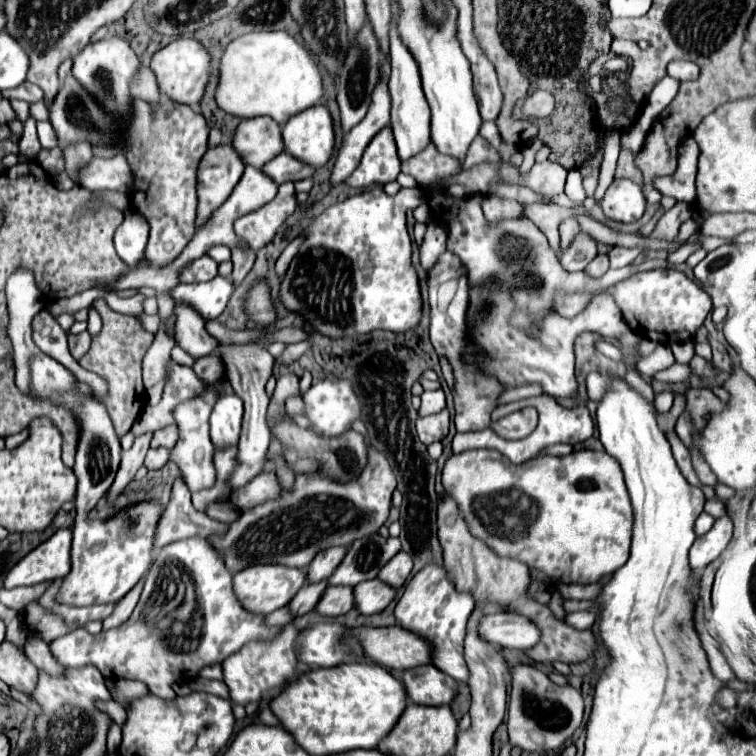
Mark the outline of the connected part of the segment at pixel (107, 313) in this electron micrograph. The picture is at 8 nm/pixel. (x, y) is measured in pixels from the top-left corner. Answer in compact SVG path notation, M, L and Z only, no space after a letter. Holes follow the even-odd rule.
M96 298L90 304L90 308L98 310L98 314L102 316L102 330L98 336L92 338L90 350L80 358L80 366L84 366L90 372L96 372L98 376L102 376L108 382L108 396L104 396L102 402L108 406L108 412L116 426L118 436L122 436L132 428L134 420L138 418L138 414L144 406L142 358L144 358L146 350L150 348L154 334L144 330L140 318L118 314L118 312L110 310L104 298ZM136 384L138 384L138 388L136 388Z

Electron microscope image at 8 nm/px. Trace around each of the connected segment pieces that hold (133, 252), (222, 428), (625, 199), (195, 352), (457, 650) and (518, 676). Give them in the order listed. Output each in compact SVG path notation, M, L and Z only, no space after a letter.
M134 210L124 212L124 220L116 228L116 234L114 234L114 246L116 246L118 256L128 266L134 268L140 262L140 258L144 256L146 242L148 242L146 218L142 218L142 214L138 214Z
M236 394L220 396L210 416L210 436L214 446L224 448L238 444L240 422L242 422L242 400Z
M614 180L600 200L602 212L614 222L636 222L644 214L646 198L632 180Z
M184 304L176 306L176 344L192 358L204 358L216 352L218 342L204 330L204 318Z
M430 564L424 566L414 578L410 578L404 586L404 594L398 598L394 608L394 618L398 624L426 640L430 640L430 658L432 664L438 666L444 674L452 676L454 680L466 682L468 680L468 666L464 662L462 644L466 634L466 622L474 610L474 598L470 594L460 594L454 584L448 580L446 570Z
M530 664L512 666L512 688L508 702L508 736L510 744L528 752L550 752L560 748L580 726L584 700L572 686L554 684L544 672Z

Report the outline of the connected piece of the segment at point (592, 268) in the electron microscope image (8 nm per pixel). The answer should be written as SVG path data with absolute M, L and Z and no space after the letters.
M598 254L598 256L584 268L584 272L586 272L588 276L594 276L594 278L602 276L606 270L608 270L608 256L606 256L606 254Z

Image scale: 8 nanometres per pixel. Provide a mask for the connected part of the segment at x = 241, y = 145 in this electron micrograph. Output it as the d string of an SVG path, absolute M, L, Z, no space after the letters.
M268 116L242 120L234 132L232 146L246 166L262 168L270 158L284 152L282 128Z

